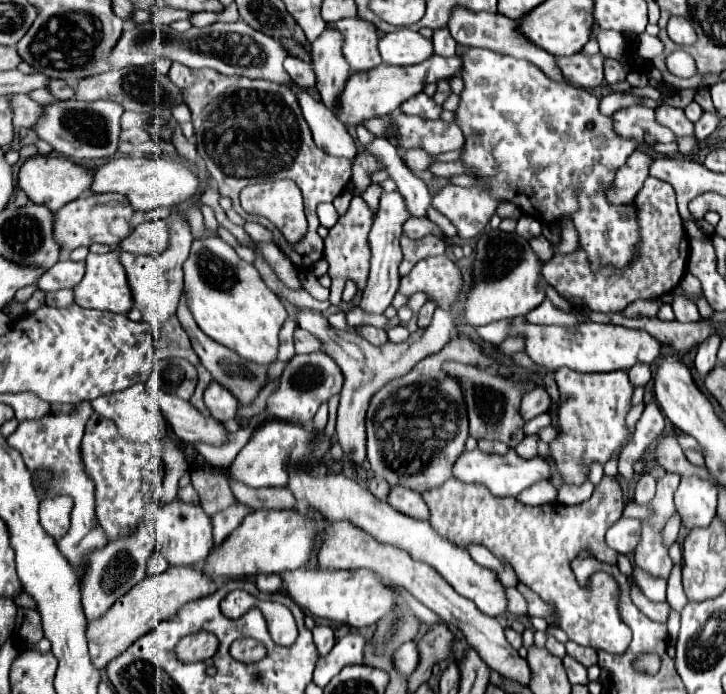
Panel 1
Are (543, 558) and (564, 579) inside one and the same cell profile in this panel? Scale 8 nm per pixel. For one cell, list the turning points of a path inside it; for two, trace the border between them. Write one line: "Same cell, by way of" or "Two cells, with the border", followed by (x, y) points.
Same cell, by way of (550, 572)

